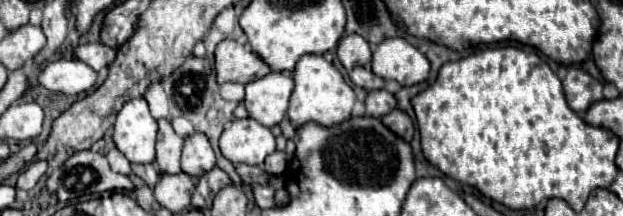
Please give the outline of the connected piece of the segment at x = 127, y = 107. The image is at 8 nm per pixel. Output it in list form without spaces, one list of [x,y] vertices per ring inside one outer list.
[[[131,99],[117,113],[113,127],[115,147],[131,163],[153,163],[157,121],[151,117],[145,99]]]

